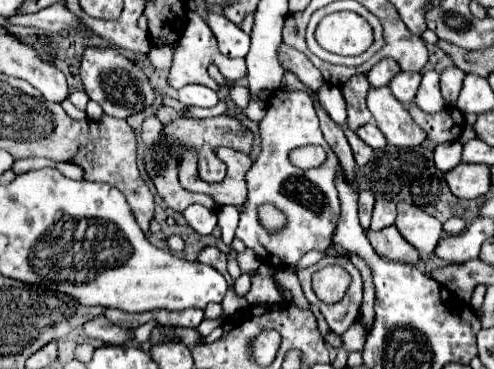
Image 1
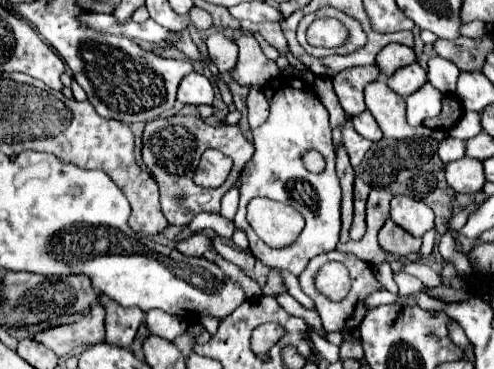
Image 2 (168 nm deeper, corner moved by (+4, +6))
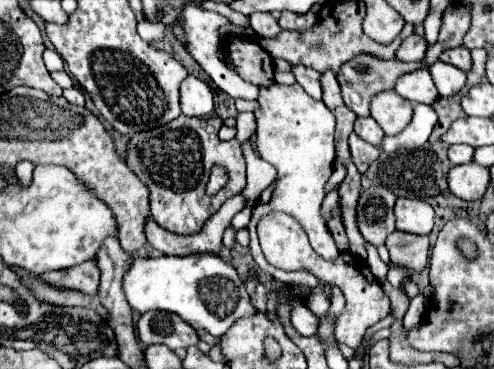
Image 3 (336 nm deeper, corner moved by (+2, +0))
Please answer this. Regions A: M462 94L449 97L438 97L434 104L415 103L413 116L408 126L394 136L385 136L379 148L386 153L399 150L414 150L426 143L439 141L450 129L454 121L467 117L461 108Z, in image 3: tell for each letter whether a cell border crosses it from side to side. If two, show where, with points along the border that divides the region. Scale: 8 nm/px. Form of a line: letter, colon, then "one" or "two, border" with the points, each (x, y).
A: two, border (430, 105), (437, 114), (437, 121), (430, 134), (431, 139)

